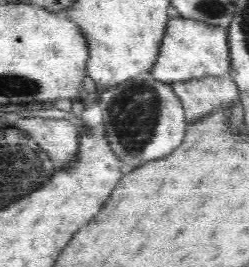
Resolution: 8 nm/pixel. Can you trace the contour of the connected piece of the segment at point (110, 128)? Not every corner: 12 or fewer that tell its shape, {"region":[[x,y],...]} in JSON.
{"region":[[170,85],[101,89],[105,141],[127,172],[167,158],[187,126]]}

